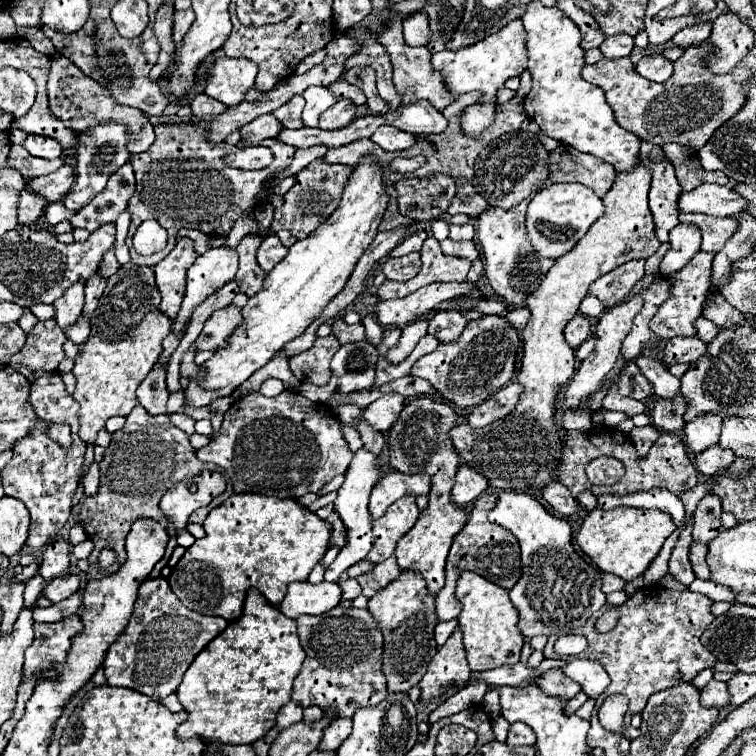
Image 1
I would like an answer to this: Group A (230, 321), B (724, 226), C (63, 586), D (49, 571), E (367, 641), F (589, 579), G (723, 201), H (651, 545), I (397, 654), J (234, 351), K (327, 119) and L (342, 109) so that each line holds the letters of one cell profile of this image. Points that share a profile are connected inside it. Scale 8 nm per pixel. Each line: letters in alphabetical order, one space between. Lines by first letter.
A
B
C
D
E
F
G
H
I
J
K L

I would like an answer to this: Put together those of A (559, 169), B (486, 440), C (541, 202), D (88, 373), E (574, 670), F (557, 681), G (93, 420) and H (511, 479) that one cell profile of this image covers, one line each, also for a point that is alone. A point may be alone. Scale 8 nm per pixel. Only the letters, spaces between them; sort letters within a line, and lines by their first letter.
A
B H
C
D G
E
F

